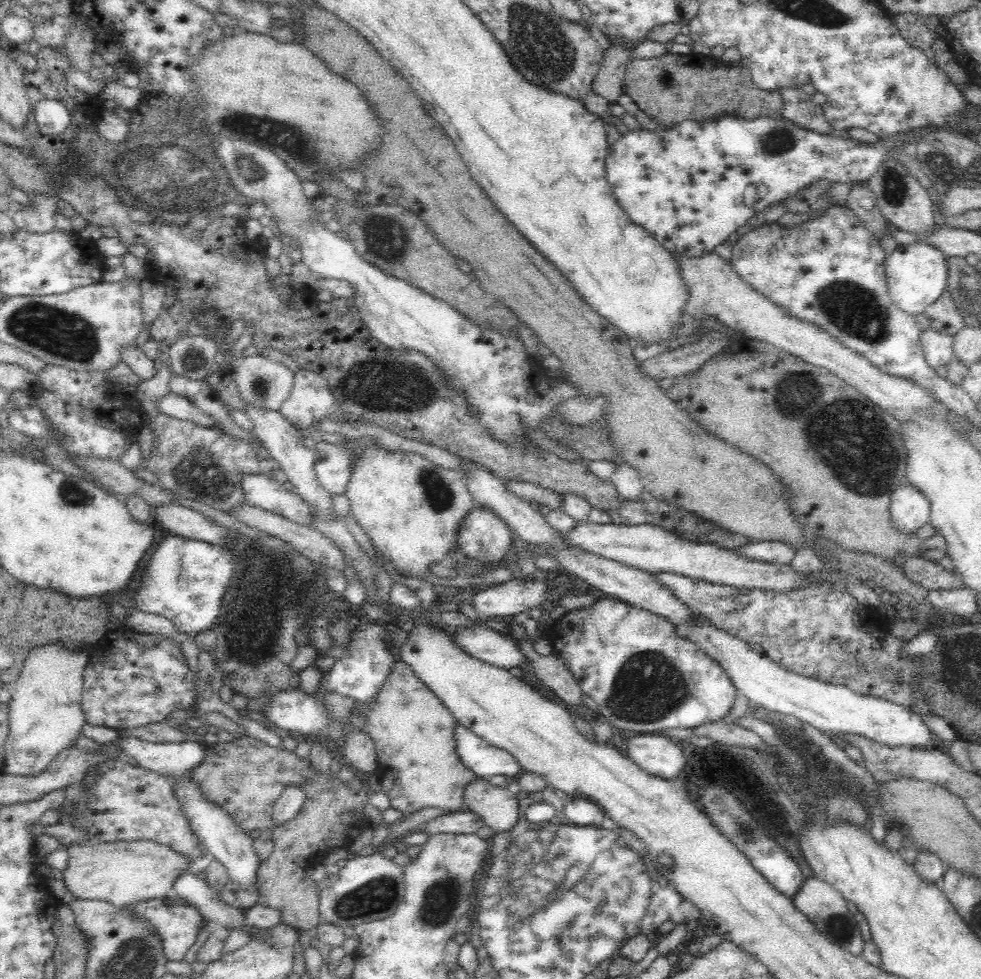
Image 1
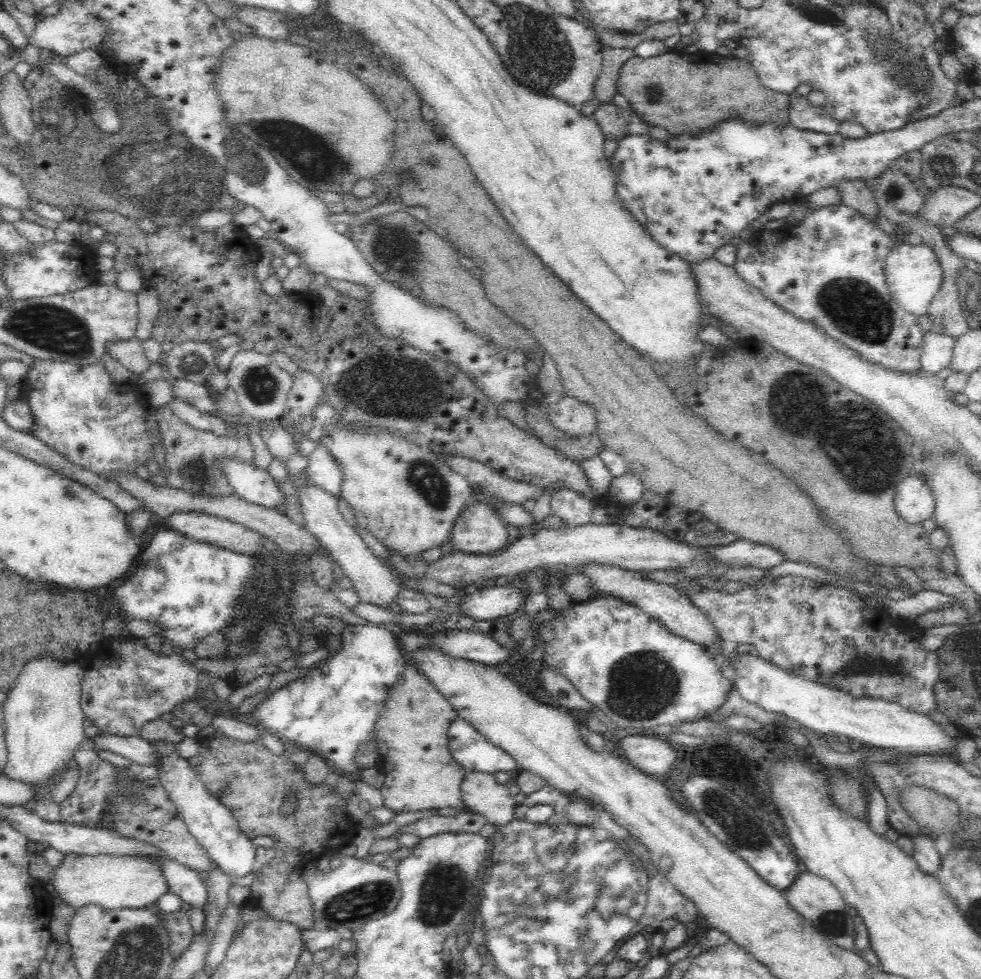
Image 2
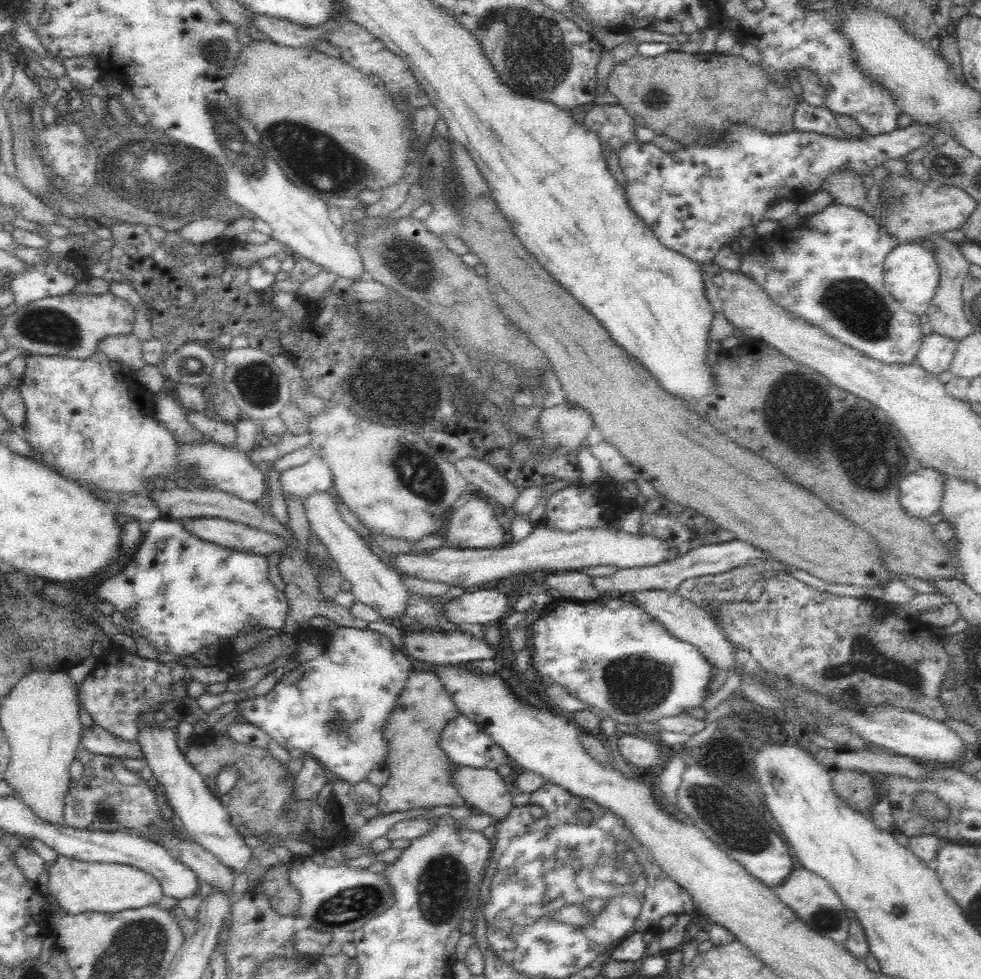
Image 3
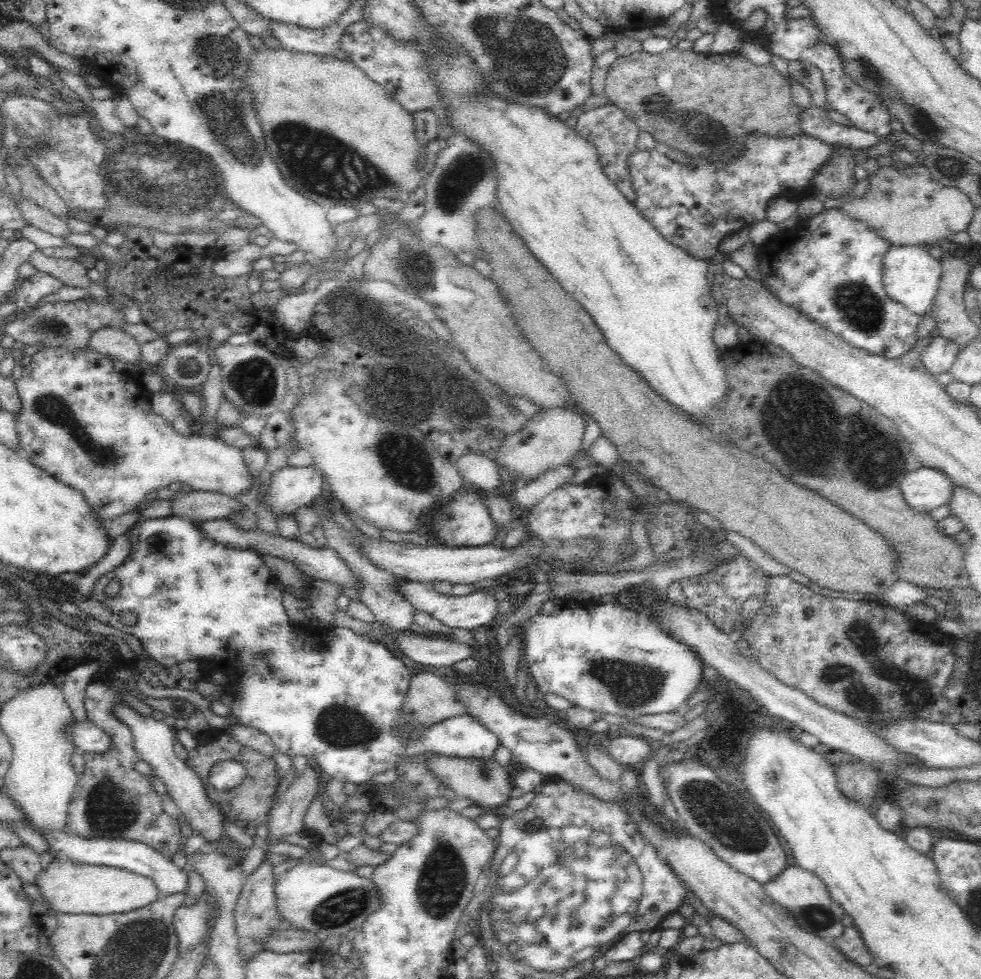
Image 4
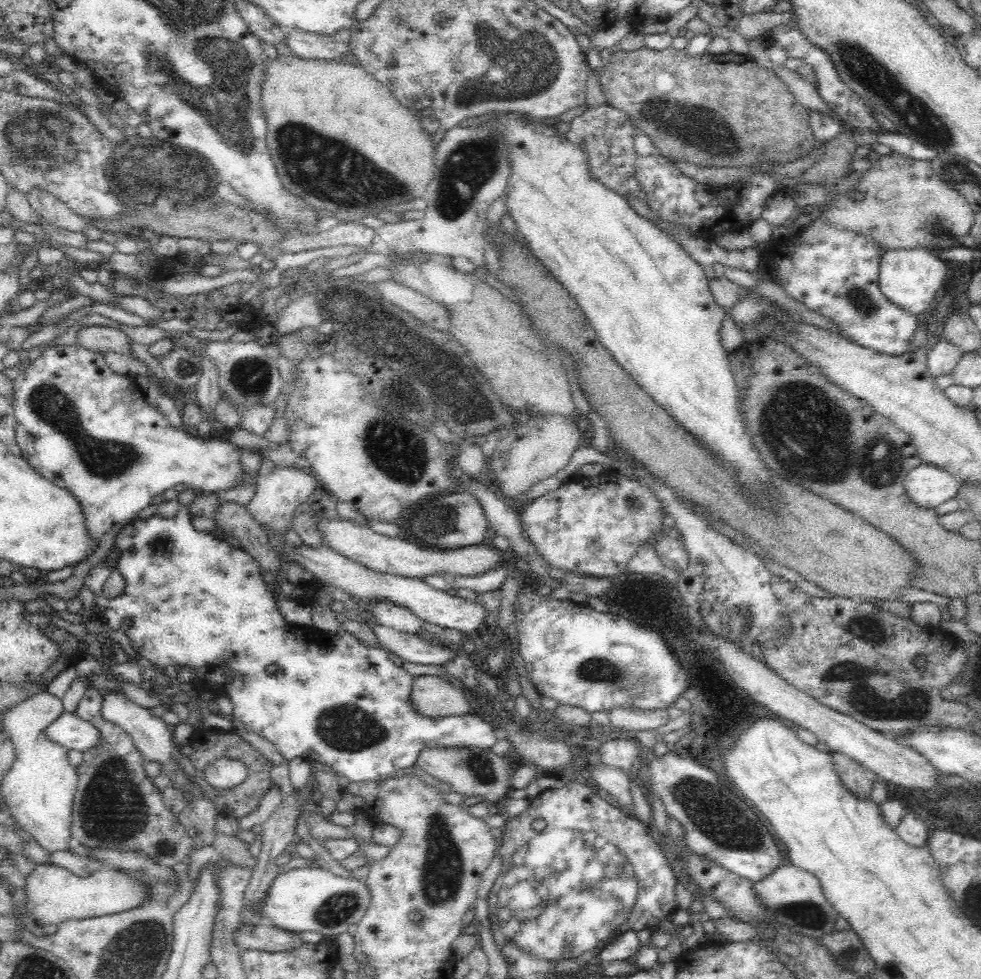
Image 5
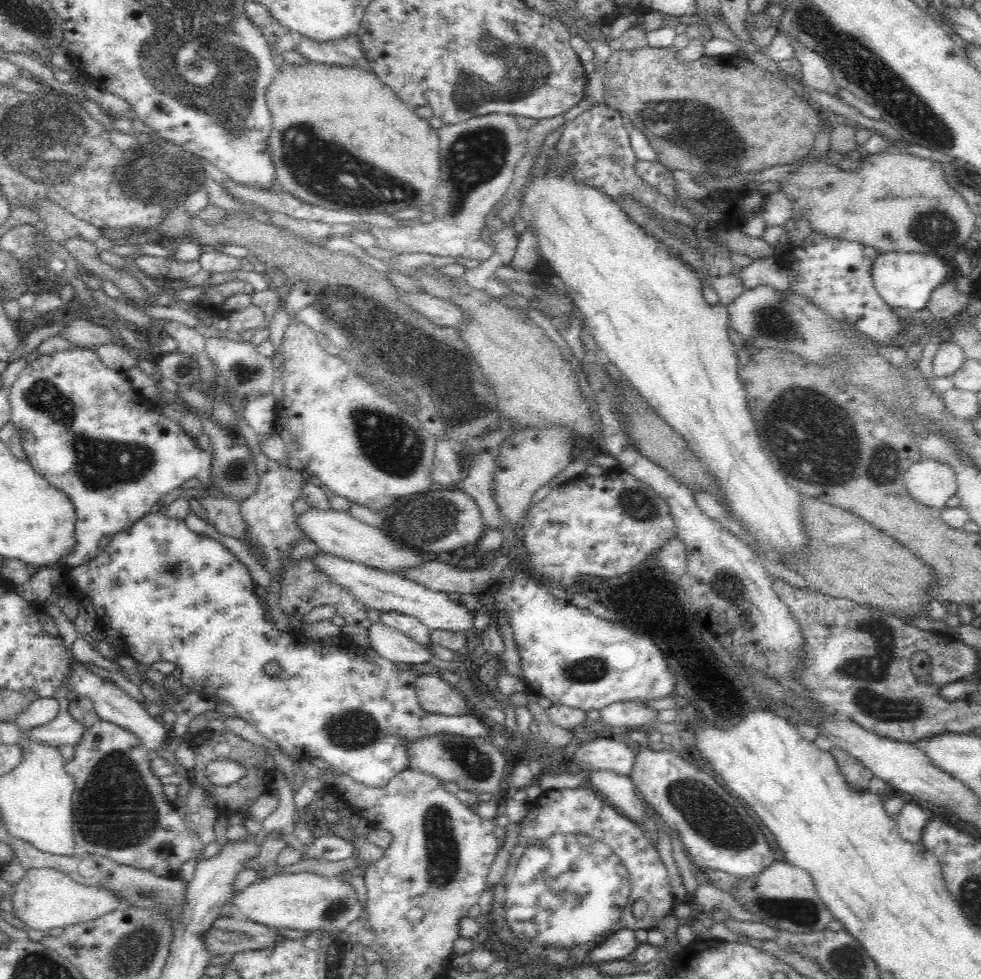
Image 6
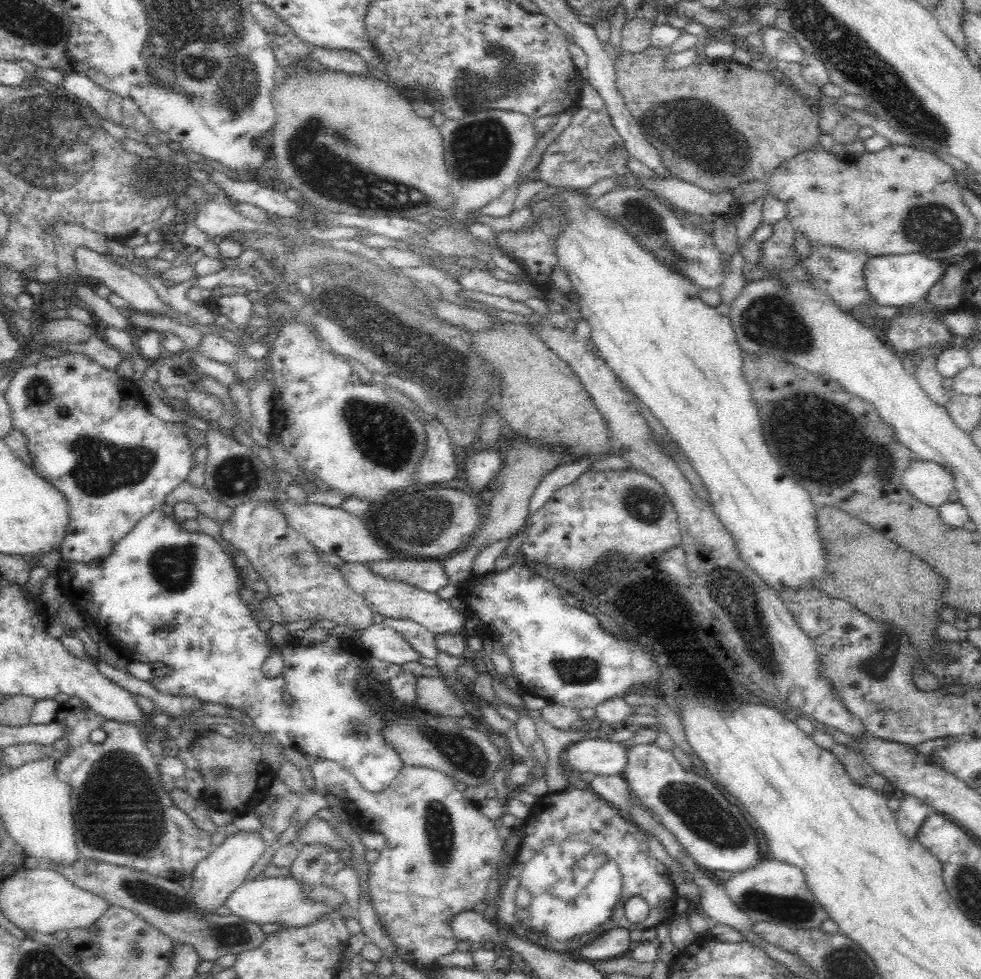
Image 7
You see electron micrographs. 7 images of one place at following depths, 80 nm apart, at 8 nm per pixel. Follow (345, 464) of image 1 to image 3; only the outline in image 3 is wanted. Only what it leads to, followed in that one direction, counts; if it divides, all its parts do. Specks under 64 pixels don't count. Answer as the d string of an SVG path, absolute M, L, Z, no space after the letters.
M311 455L304 464L280 472L278 478L285 502L298 498L304 500L311 494L324 492L332 486L332 475L322 458Z

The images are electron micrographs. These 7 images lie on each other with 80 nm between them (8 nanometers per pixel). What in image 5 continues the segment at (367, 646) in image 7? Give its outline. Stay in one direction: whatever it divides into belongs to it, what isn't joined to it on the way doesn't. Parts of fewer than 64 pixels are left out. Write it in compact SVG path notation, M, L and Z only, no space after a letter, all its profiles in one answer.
M374 624L371 628L378 640L377 647L388 655L400 657L404 662L414 662L416 665L443 665L450 658L463 654L459 648L446 645L432 646L414 634L399 632L394 628Z

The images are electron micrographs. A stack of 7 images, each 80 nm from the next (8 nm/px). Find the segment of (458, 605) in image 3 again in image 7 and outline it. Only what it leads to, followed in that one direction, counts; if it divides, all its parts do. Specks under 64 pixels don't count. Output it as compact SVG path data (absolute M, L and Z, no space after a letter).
M361 562L348 563L338 569L354 592L364 598L374 613L396 620L412 620L434 636L461 633L469 628L469 618L460 616L456 610L450 607L448 601L437 596L435 592L426 592L406 583L386 580L370 573L370 569Z

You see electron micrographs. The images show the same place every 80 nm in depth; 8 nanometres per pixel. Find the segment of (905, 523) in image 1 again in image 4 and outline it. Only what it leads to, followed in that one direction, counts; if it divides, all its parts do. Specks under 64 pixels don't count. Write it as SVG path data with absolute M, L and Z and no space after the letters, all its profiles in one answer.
M920 466L908 472L900 483L904 500L918 512L931 512L947 504L956 484L940 470Z

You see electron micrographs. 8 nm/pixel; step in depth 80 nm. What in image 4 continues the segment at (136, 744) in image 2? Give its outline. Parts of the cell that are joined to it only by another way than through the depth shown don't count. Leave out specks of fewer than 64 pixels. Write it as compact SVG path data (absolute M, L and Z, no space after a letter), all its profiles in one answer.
M73 717L64 724L64 733L78 752L100 754L112 749L112 742L104 729L88 720L75 720Z

